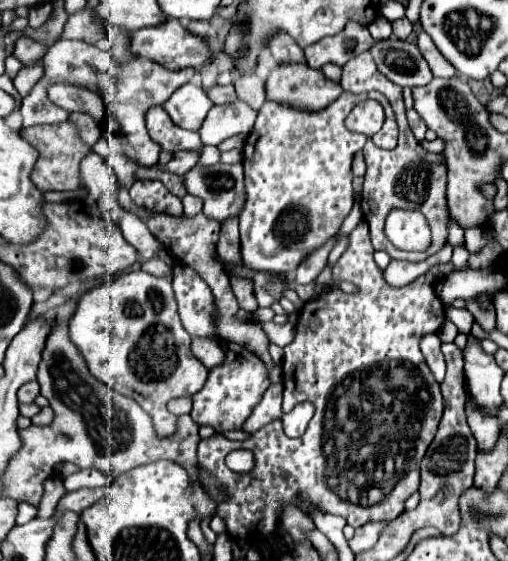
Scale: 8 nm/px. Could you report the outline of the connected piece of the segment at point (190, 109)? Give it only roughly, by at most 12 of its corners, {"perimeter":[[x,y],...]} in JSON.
{"perimeter":[[185,84],[163,104],[171,120],[199,130],[213,108],[207,92]]}

